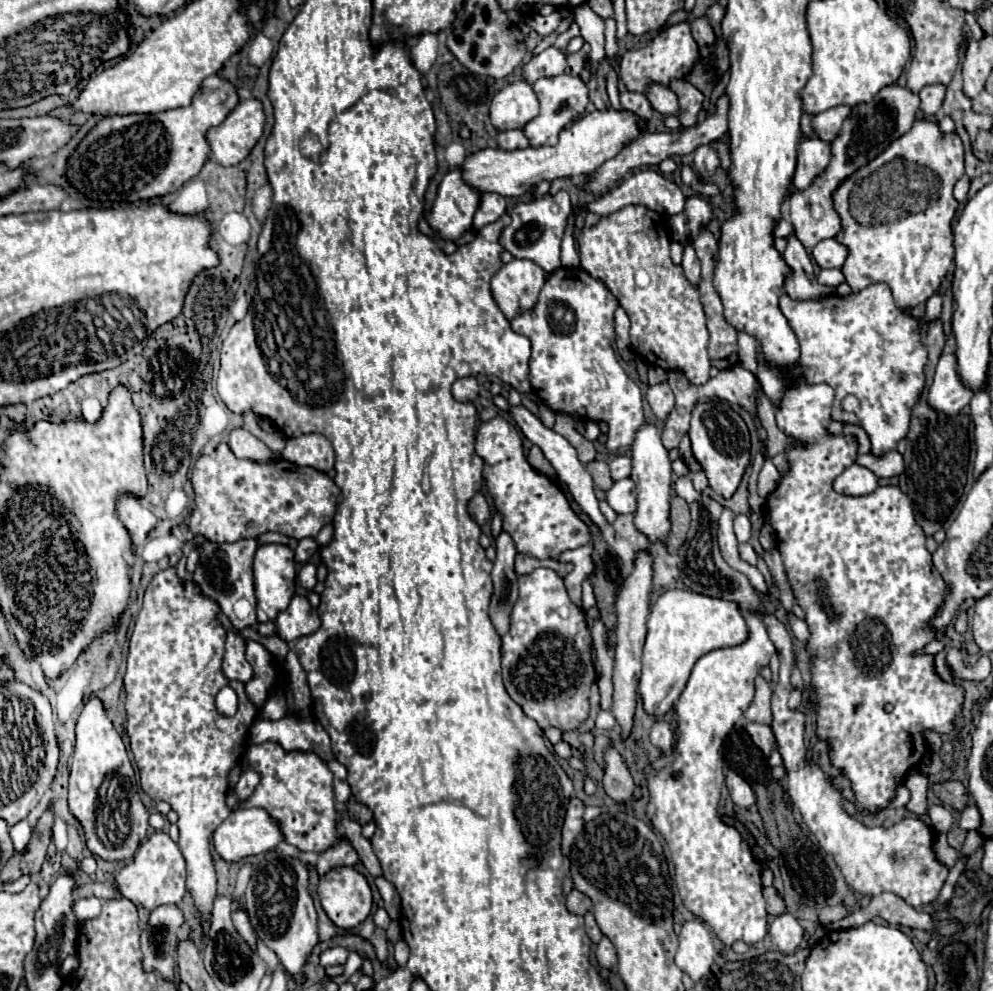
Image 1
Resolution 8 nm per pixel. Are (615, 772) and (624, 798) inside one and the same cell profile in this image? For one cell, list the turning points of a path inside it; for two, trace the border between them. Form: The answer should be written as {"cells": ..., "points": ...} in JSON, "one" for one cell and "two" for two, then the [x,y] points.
{"cells":"one","points":[[624,785]]}

